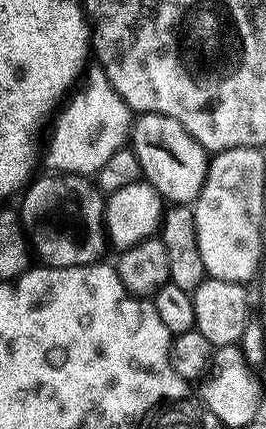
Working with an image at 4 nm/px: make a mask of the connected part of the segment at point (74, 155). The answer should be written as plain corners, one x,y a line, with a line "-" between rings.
95,63
86,70
87,82
70,98
71,103
62,110
63,115
55,125
55,135
51,139
51,147
45,151
45,165
55,173
78,173
95,175
113,155
113,151
124,148
128,144
133,124
133,110
117,95
117,91
109,83
102,65

